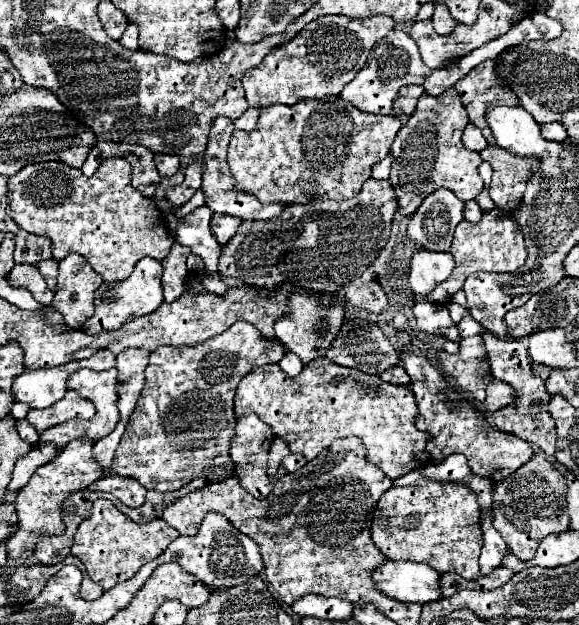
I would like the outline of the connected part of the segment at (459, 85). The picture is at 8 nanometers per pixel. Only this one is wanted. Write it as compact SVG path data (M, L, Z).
M500 56L484 60L484 64L478 64L470 74L454 84L470 116L470 122L484 134L488 132L488 124L484 120L488 106L518 106L518 96L508 88L508 84L498 78L498 64Z

